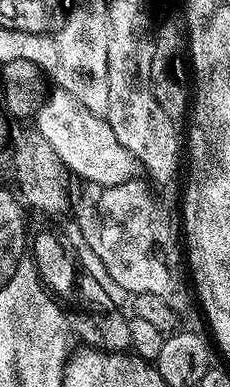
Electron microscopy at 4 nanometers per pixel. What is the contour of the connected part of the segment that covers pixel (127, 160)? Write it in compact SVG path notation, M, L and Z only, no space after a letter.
M54 89L51 95L49 92L38 106L36 126L40 137L44 137L48 145L52 145L52 153L56 153L63 168L71 176L79 175L82 181L101 187L124 185L132 178L132 160L128 149L124 149L124 145L116 141L116 133L112 133L105 118L84 109L84 105L80 105L80 101L72 97L72 93L61 89Z

